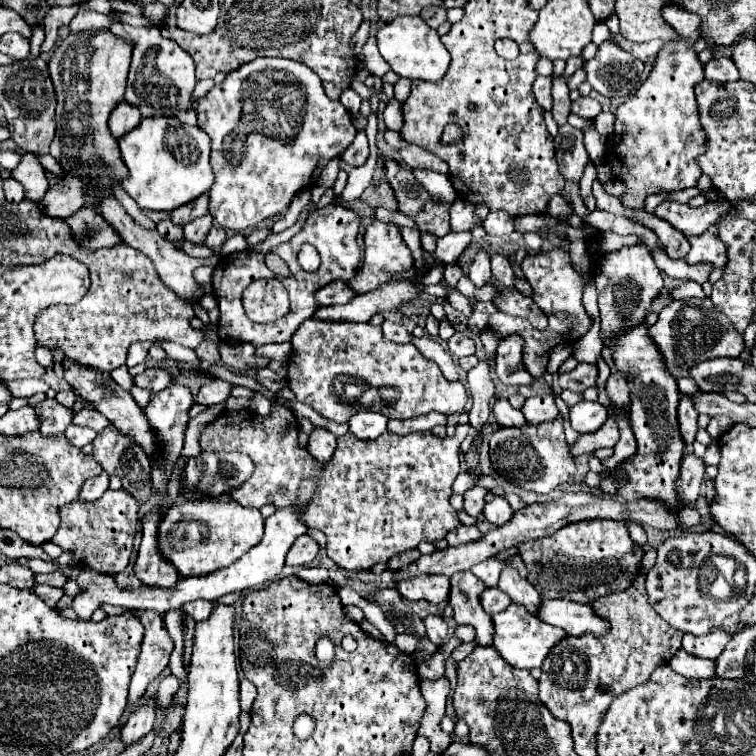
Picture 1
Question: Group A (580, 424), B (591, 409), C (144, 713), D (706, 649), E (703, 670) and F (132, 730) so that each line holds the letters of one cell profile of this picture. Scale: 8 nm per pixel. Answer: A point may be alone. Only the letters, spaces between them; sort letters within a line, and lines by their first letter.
A B
C F
D
E

